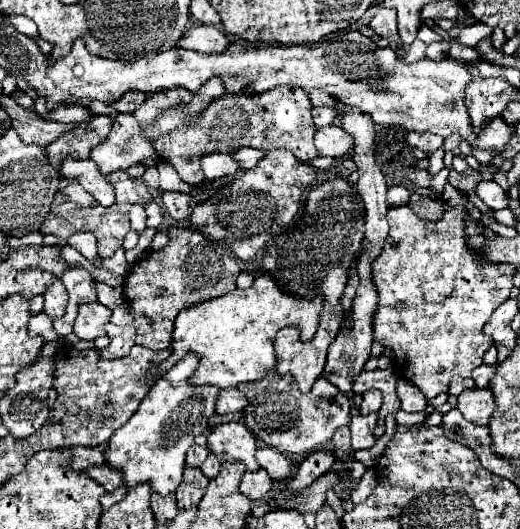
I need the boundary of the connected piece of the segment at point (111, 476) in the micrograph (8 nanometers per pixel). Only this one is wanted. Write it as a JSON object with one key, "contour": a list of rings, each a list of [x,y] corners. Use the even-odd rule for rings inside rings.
{"contour":[[[92,466],[84,470],[94,482],[98,482],[106,492],[114,492],[116,488],[122,486],[122,474],[110,466]]]}

